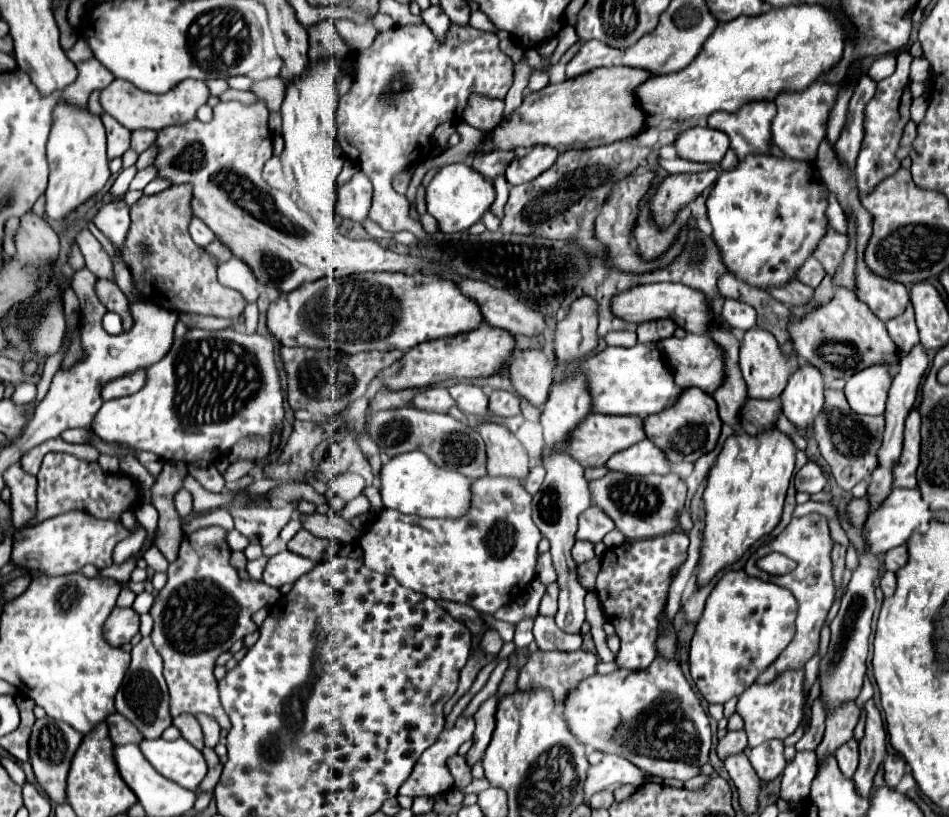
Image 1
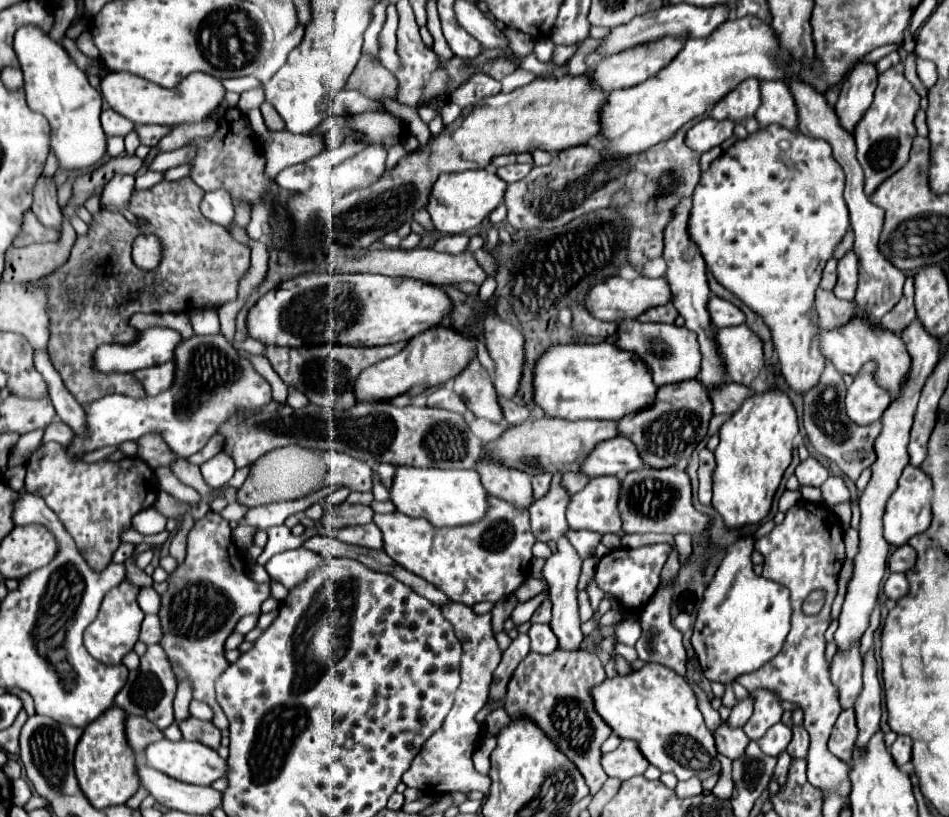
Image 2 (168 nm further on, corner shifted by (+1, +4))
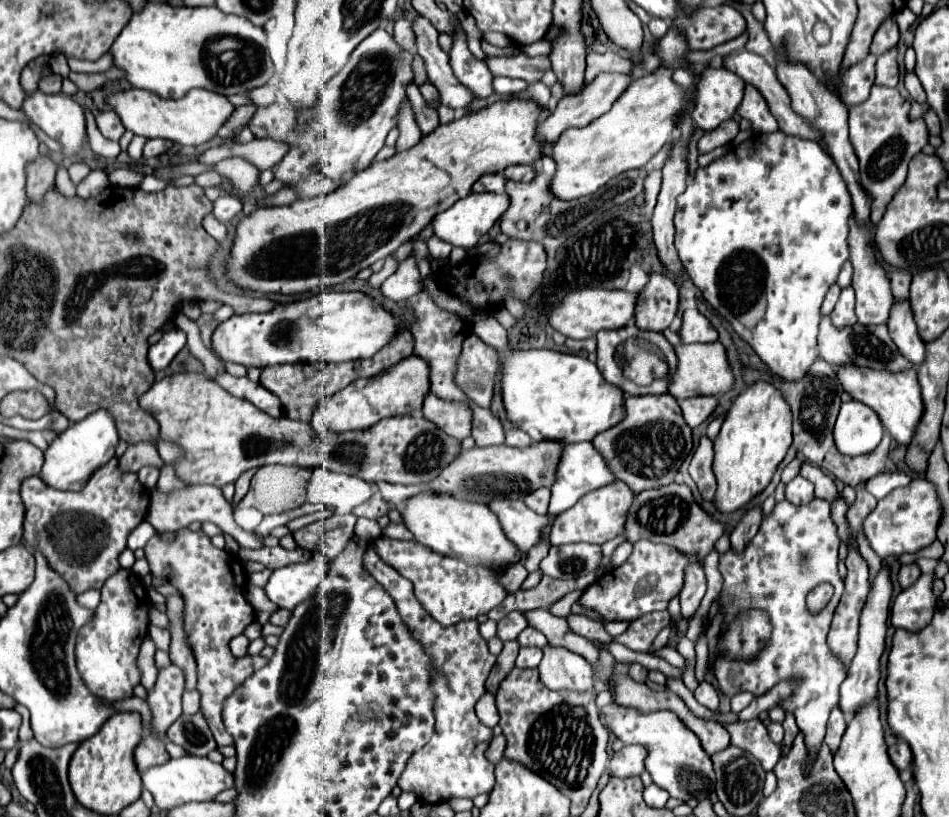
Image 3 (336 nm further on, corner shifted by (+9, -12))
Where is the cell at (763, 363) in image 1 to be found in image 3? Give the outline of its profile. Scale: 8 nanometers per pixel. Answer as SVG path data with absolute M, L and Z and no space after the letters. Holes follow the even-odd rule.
M721 342L711 344L677 344L675 346L679 368L669 384L669 394L673 394L677 400L693 398L693 396L721 396L729 390L733 390L735 376L731 372L731 364L725 352L725 346Z

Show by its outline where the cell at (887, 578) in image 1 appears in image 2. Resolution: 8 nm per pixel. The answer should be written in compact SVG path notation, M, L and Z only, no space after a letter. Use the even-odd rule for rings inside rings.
M891 574L885 582L885 594L887 598L891 600L901 600L903 596L907 596L909 592L909 584L907 584L907 578L905 574Z

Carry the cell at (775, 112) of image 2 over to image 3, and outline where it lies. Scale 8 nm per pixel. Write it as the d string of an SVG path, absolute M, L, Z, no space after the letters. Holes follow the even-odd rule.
M745 86L745 96L743 96L743 102L741 106L737 108L737 114L745 120L751 122L751 128L753 132L759 132L759 134L769 134L769 132L775 132L779 130L777 128L777 120L773 118L773 114L769 112L767 108L767 102L763 100L761 92L755 88L755 86Z

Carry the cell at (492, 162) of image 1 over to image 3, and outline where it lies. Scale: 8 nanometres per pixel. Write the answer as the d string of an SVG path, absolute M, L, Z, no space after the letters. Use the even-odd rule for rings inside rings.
M511 166L507 170L503 170L507 180L515 180L515 182L531 182L535 178L533 166Z

